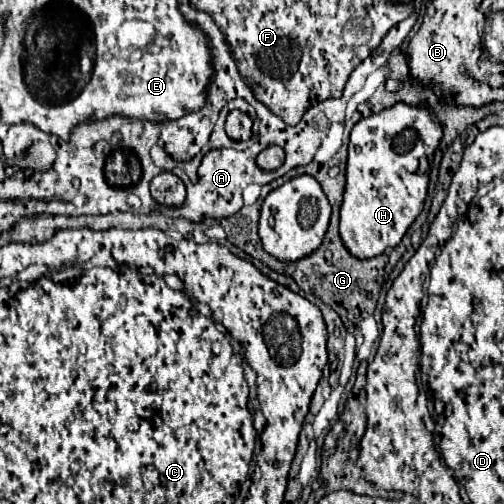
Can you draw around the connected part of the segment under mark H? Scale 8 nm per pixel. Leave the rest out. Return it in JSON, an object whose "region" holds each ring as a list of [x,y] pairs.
{"region":[[[395,103],[357,121],[351,131],[347,185],[341,205],[341,239],[351,255],[369,259],[381,255],[387,247],[399,245],[409,225],[421,213],[429,173],[419,171],[419,159],[433,159],[443,139],[443,125],[429,107]]]}

